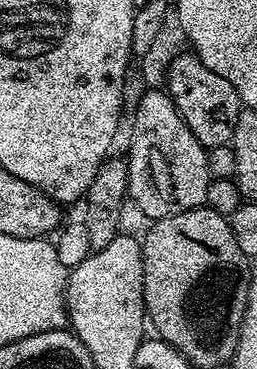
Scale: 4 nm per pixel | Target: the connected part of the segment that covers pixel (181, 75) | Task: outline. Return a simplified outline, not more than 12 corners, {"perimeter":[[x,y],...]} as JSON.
{"perimeter":[[194,52],[165,89],[202,146],[230,143],[241,103]]}

